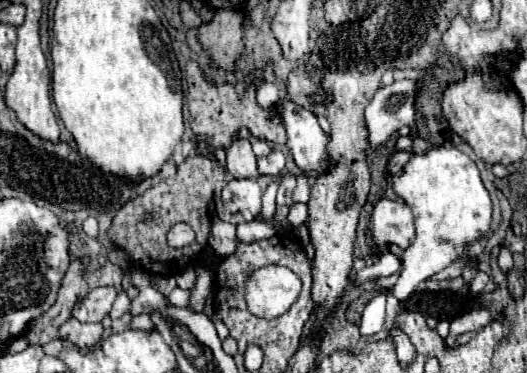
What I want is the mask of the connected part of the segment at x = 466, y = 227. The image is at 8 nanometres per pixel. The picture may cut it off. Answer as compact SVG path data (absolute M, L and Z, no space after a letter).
M433 146L423 154L411 154L399 174L391 176L393 192L413 210L415 242L403 252L403 268L397 284L389 290L405 302L421 280L437 274L459 260L469 244L481 238L491 226L491 198L481 182L475 162L455 146Z

